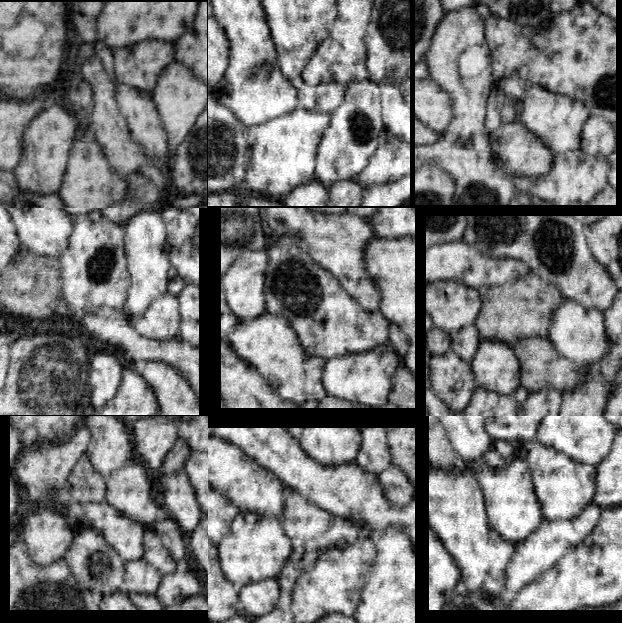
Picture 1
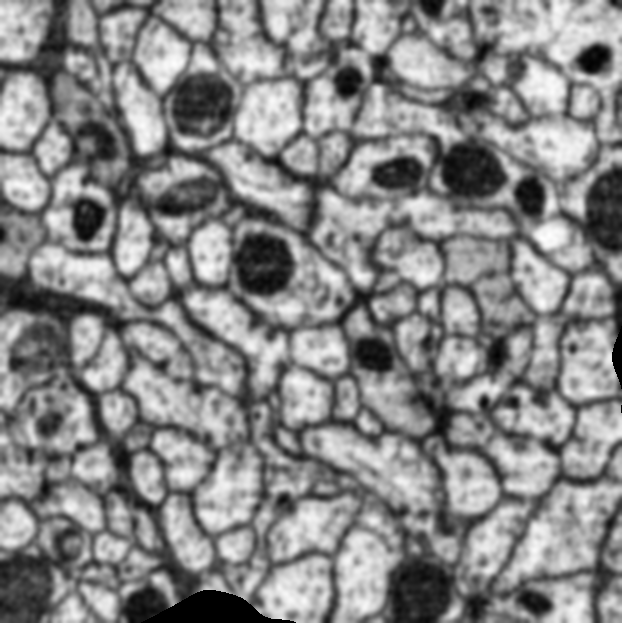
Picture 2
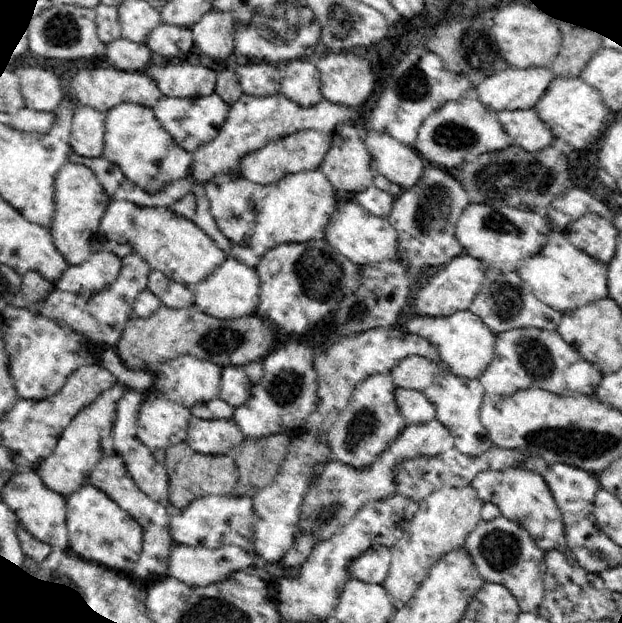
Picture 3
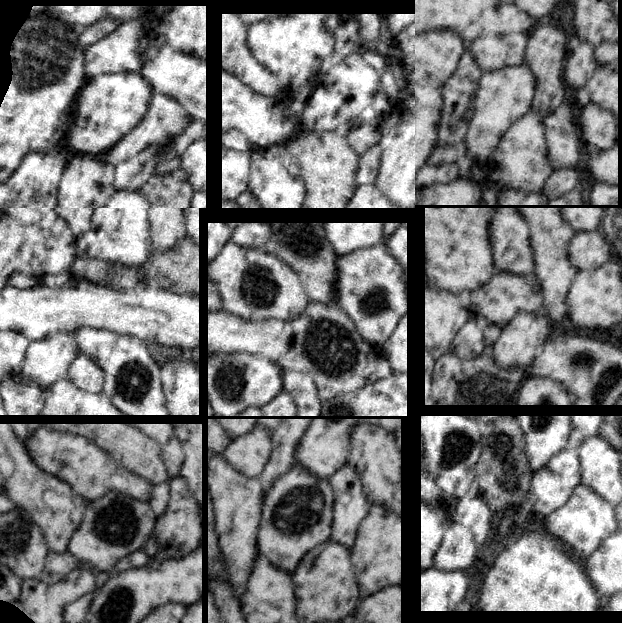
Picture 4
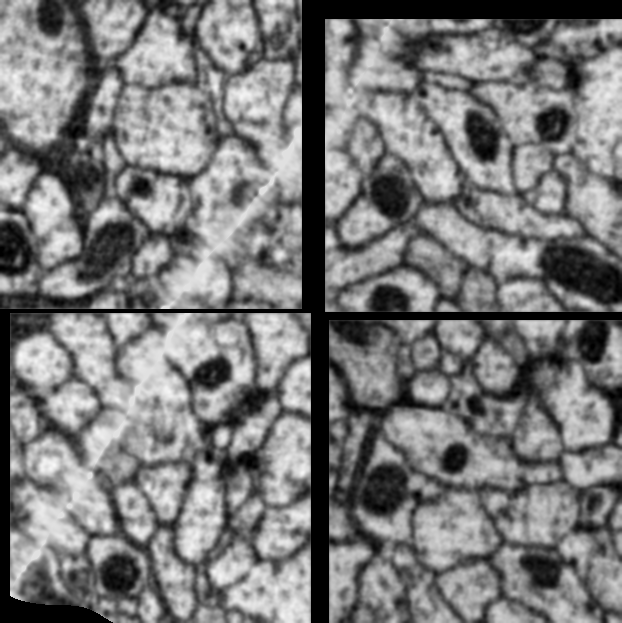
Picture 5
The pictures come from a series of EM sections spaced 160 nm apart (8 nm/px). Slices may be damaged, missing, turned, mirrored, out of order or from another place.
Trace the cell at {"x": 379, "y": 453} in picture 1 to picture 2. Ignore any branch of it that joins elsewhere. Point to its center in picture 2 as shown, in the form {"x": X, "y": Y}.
{"x": 347, "y": 406}

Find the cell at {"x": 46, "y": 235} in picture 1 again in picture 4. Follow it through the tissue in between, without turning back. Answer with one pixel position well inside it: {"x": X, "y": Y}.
{"x": 600, "y": 470}

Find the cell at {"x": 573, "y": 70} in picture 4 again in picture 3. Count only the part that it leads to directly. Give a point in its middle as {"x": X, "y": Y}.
{"x": 123, "y": 55}

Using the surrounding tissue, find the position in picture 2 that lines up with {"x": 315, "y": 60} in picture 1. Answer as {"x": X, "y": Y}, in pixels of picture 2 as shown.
{"x": 307, "y": 20}

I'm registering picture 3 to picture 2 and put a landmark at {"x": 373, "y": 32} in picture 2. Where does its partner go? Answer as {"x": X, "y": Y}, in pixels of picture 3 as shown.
{"x": 492, "y": 483}

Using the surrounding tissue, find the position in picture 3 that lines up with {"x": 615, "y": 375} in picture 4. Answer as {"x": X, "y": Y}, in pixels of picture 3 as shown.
{"x": 429, "y": 54}

